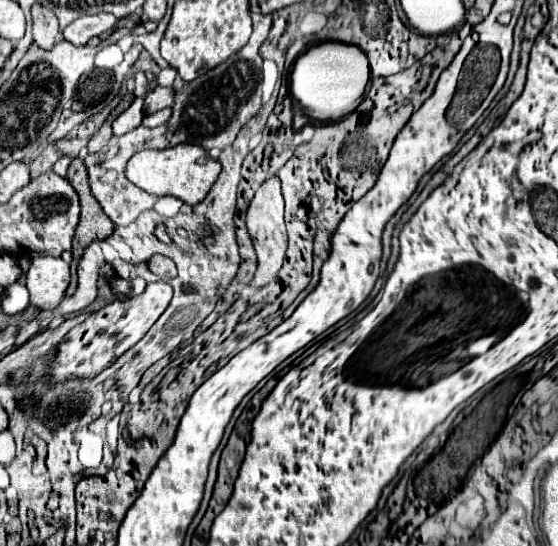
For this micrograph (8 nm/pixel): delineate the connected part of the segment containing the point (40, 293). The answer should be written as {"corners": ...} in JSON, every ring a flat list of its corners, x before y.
{"corners":[[35,257,31,259,25,285,31,293,31,305,55,309,69,285,69,265,55,257]]}

